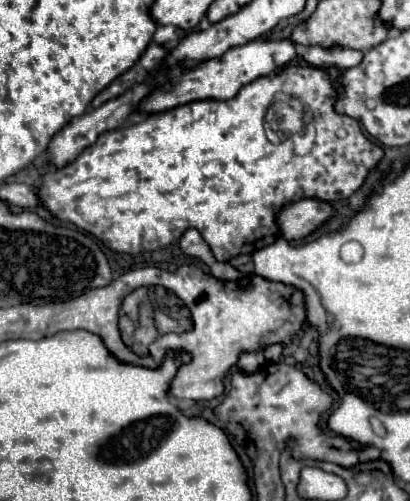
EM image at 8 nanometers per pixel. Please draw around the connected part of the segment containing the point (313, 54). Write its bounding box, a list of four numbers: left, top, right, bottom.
[303,46,327,68]

